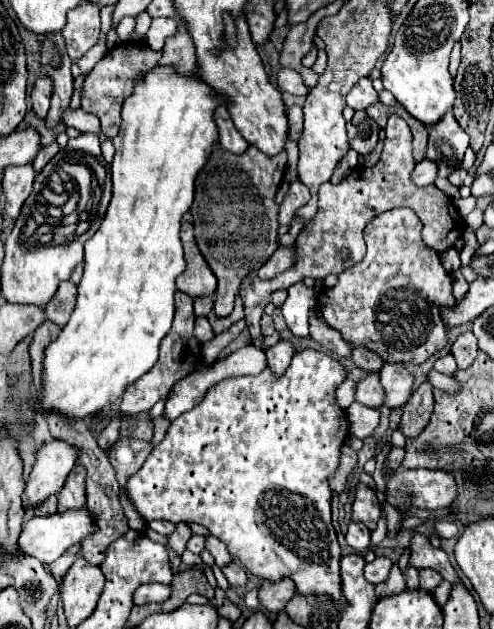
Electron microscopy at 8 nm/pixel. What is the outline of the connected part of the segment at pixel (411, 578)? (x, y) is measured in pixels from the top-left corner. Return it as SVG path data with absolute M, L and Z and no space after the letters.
M407 566L405 572L403 572L403 578L405 578L405 584L407 584L409 590L417 590L419 588L419 568Z

